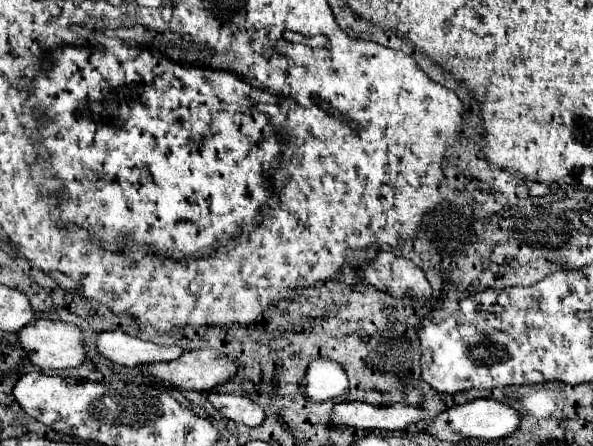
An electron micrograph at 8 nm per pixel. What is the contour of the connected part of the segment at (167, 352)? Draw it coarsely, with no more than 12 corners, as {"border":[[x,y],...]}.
{"border":[[98,332],[100,356],[118,366],[168,362],[184,352],[128,336]]}

